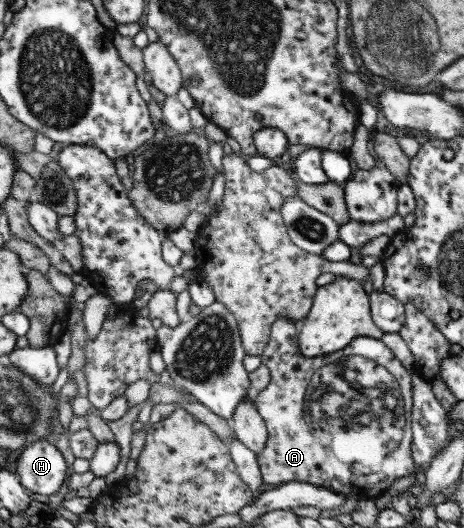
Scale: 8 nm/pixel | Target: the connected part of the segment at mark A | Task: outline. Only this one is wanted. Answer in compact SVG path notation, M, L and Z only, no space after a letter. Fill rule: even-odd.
M277 317L270 325L268 342L265 344L261 355L260 363L269 371L269 384L260 392L253 393L253 405L259 415L263 418L267 432L267 441L264 447L256 455L259 474L265 488L276 487L287 482L308 483L323 489L331 489L334 492L354 495L357 500L375 499L389 486L395 479L410 475L414 471L413 459L411 459L410 443L411 430L409 427L409 417L411 413L411 381L410 375L403 368L393 353L381 342L381 340L371 337L353 337L351 343L339 351L329 353L321 357L303 357L298 350L297 331L294 322L287 317Z

